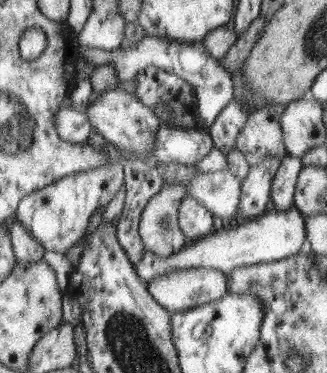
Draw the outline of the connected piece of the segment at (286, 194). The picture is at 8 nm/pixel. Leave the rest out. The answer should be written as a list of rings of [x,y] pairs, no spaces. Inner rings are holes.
[[[286,155],[273,181],[272,203],[280,211],[288,211],[295,203],[295,186],[301,171],[301,159]]]

